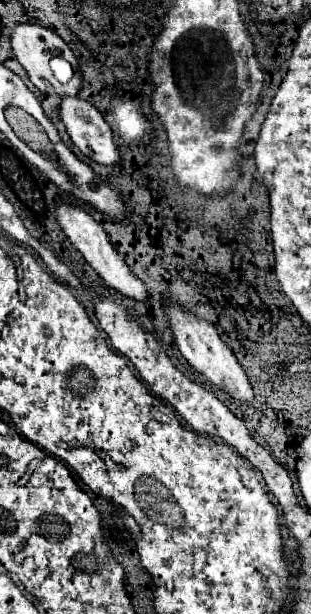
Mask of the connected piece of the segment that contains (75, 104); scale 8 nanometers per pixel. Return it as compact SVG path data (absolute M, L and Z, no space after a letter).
M62 98L60 116L72 144L80 148L86 158L108 168L120 168L122 156L114 142L114 134L92 104L80 98Z

